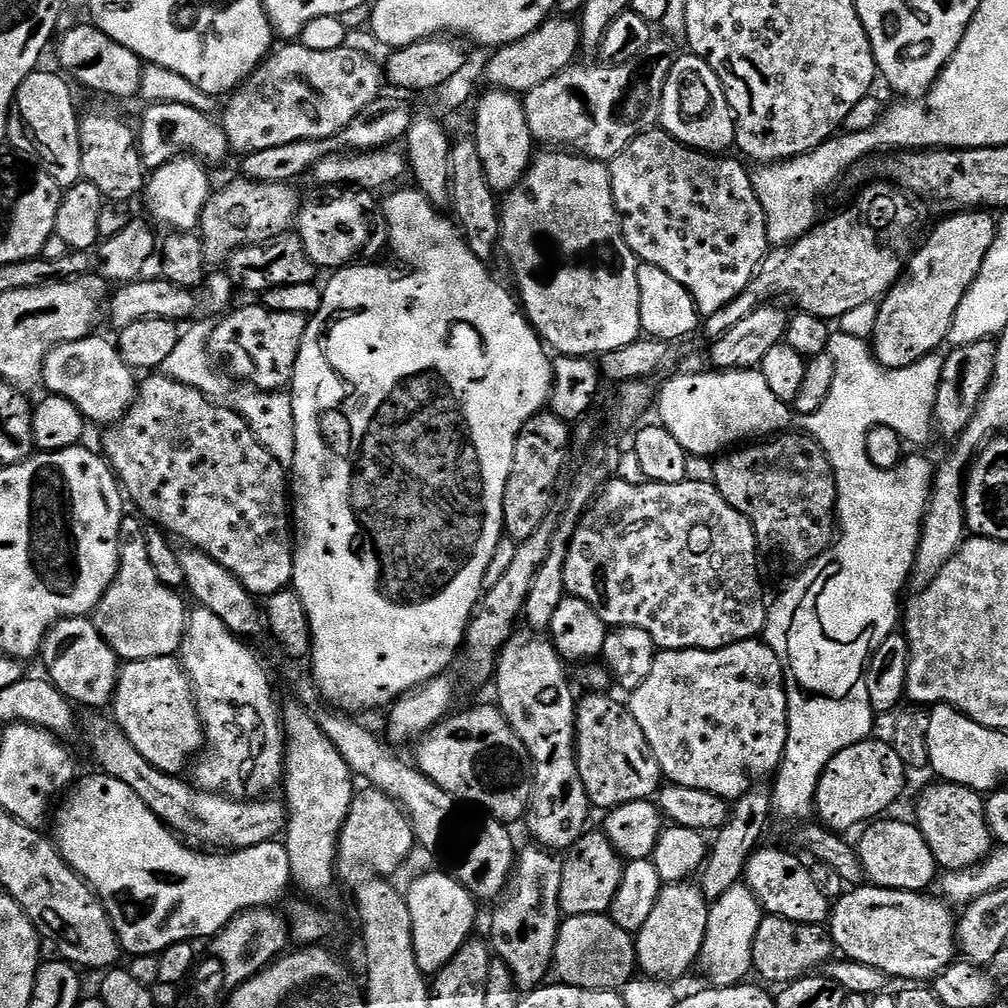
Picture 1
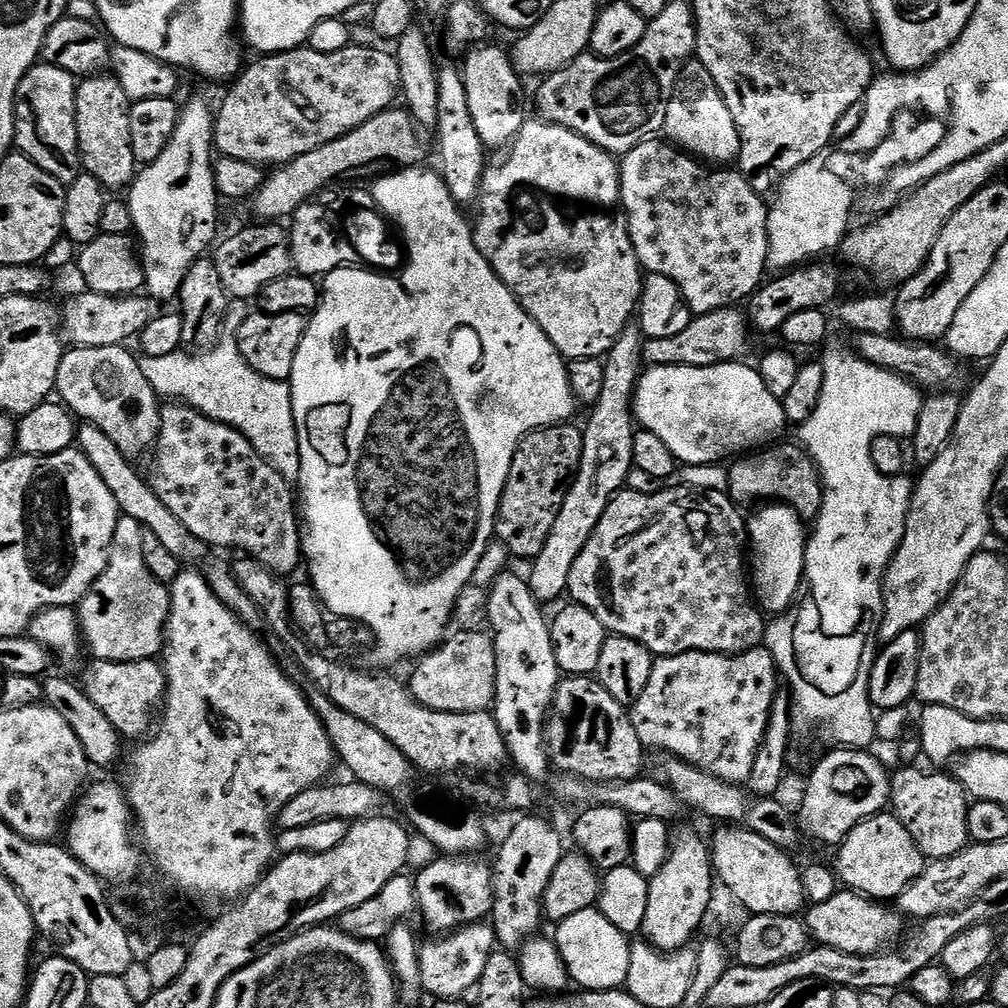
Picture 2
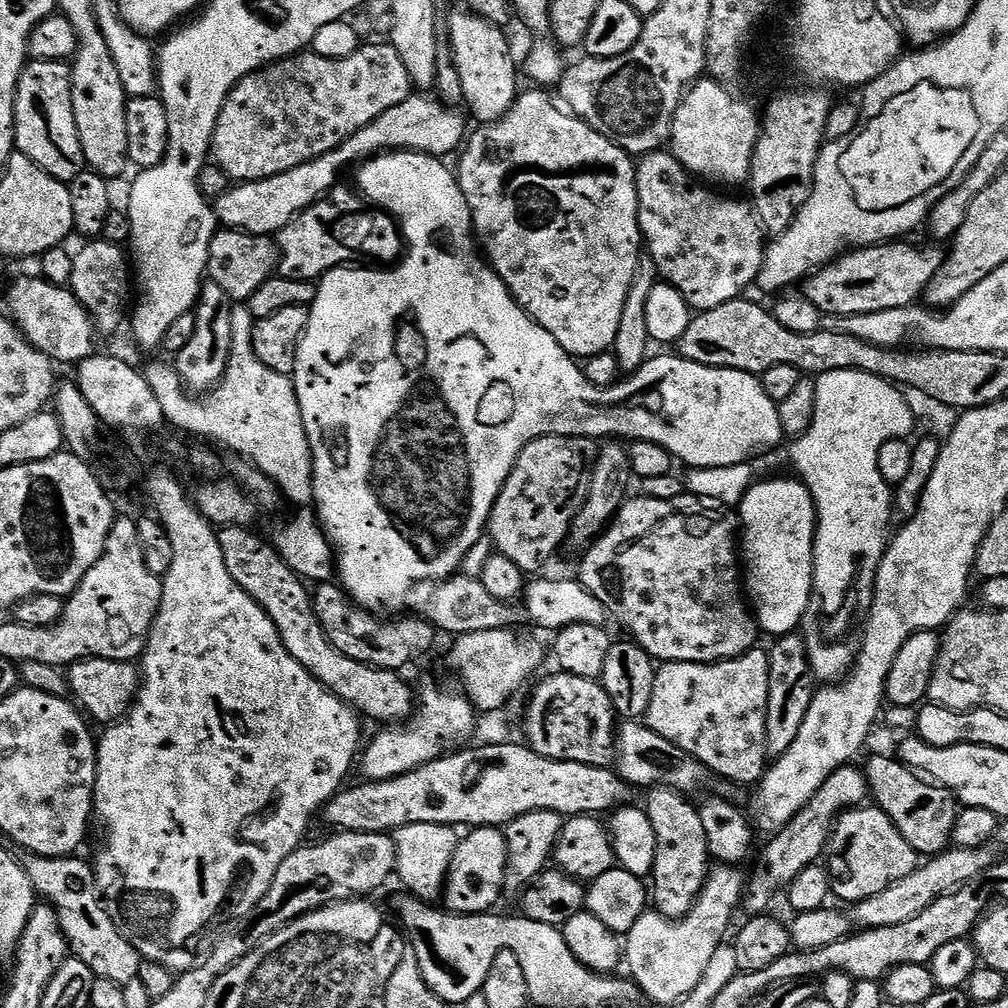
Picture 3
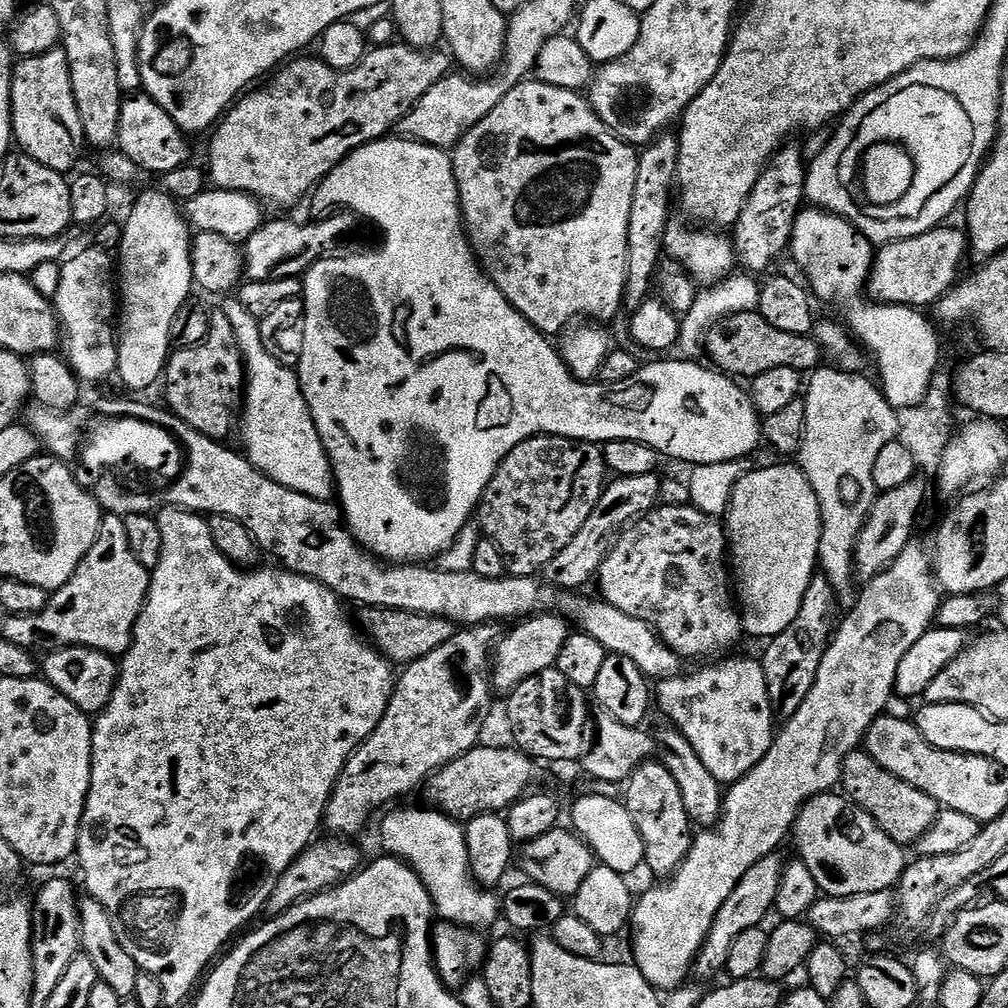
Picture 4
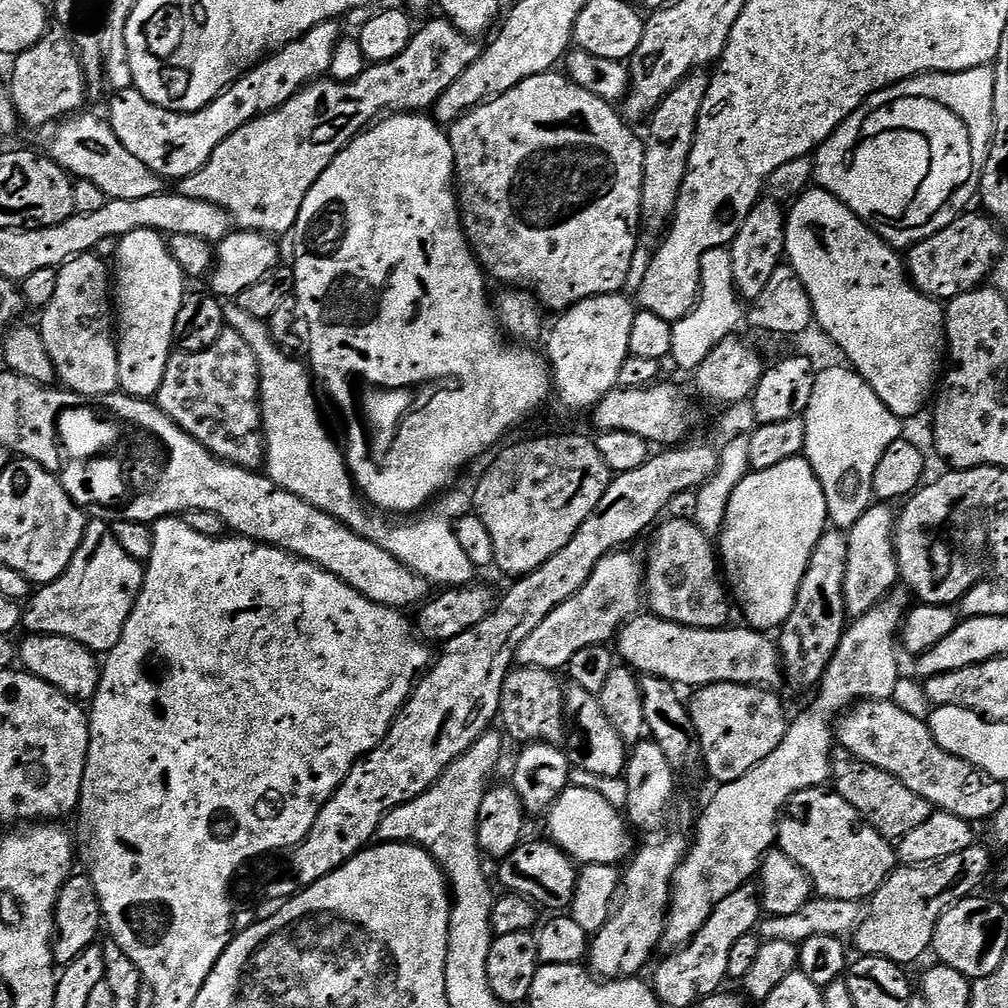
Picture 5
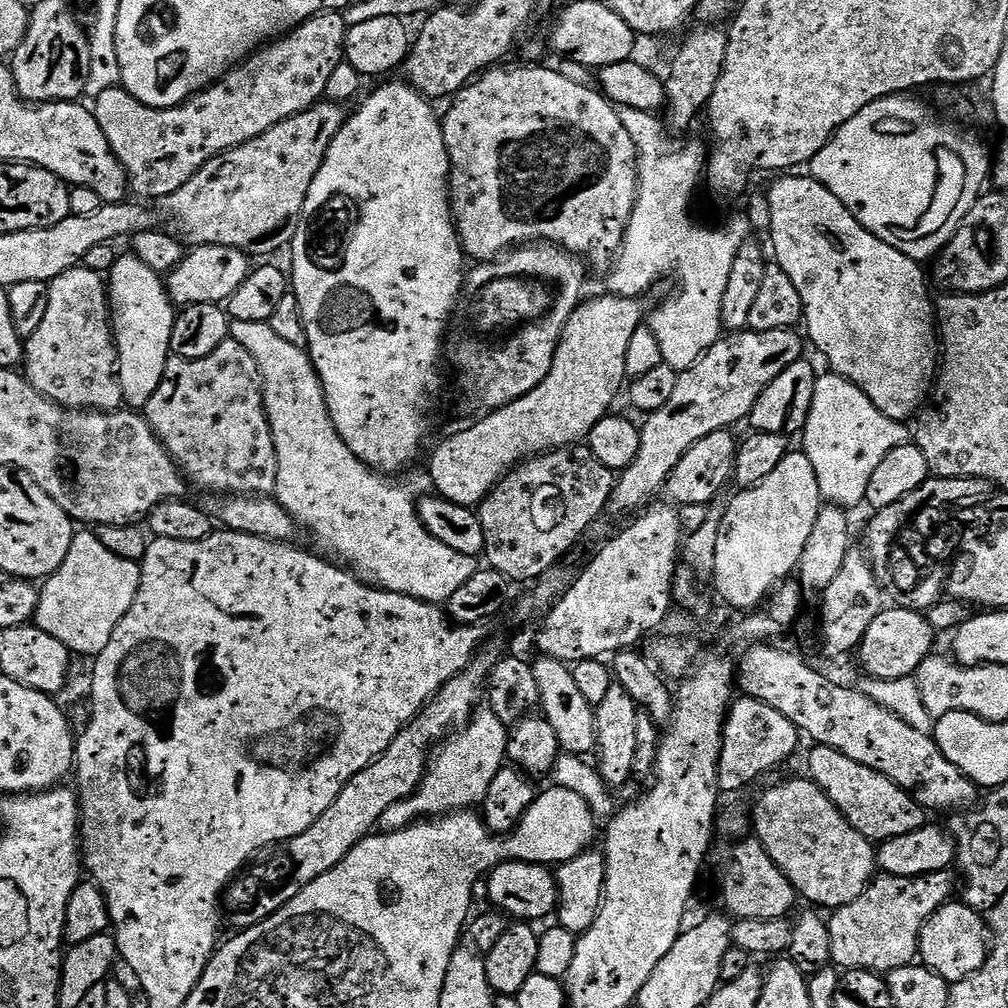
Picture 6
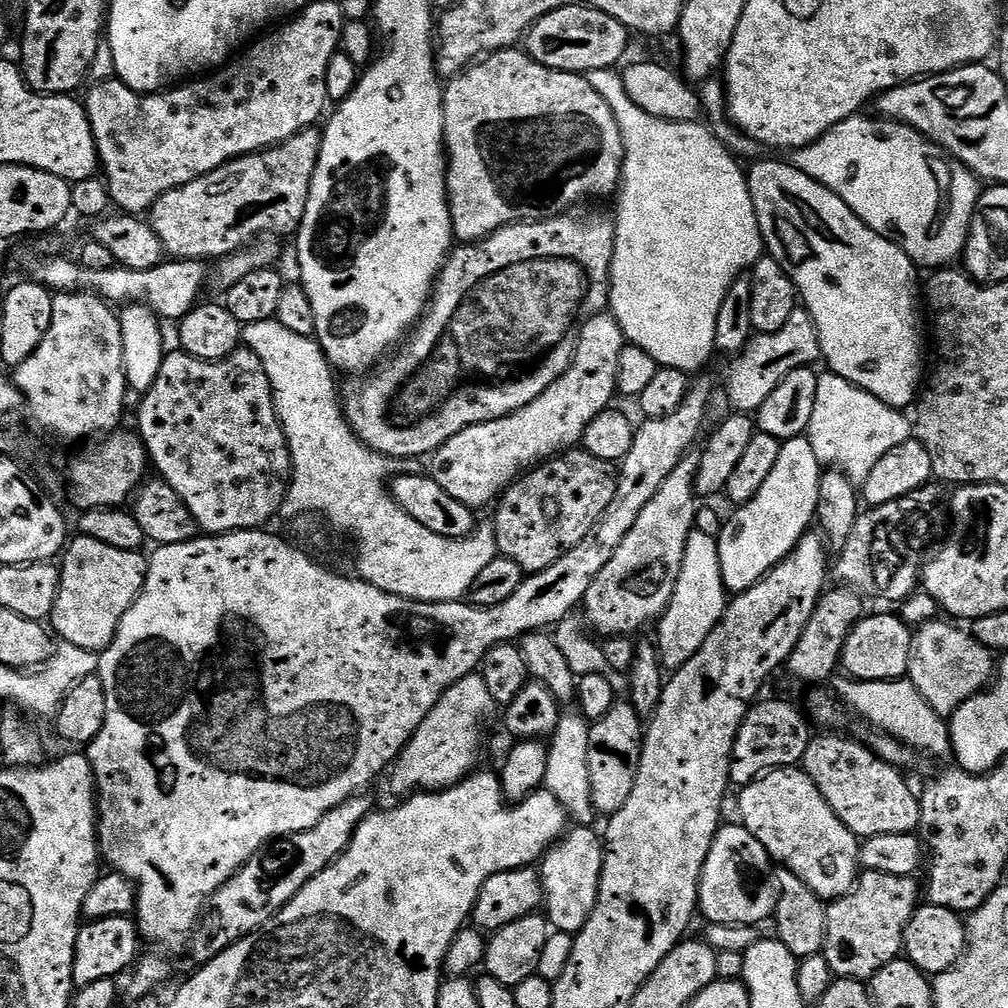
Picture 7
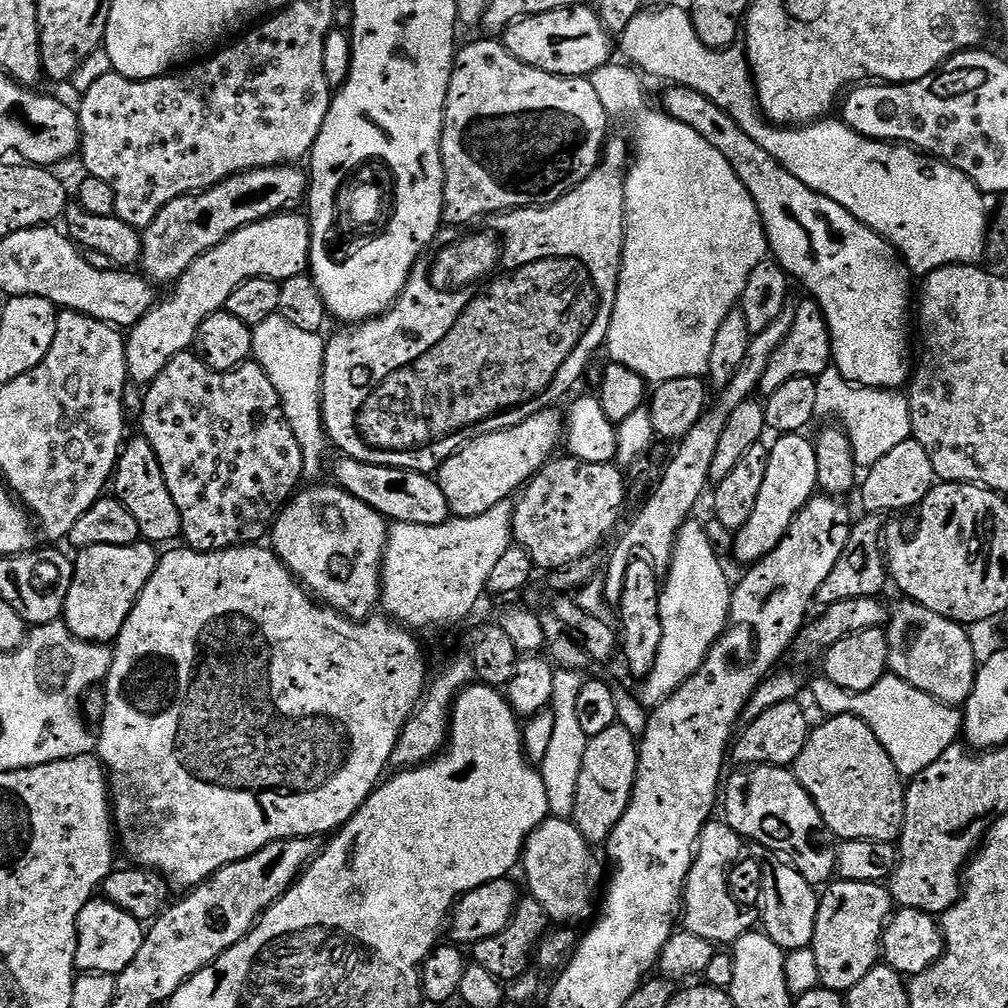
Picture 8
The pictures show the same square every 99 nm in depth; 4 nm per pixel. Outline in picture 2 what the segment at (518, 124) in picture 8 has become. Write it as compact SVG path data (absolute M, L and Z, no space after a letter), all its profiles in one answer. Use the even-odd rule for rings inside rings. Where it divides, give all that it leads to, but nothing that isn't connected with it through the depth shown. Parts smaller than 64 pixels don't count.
M539 118L529 119L524 123L520 135L511 145L511 152L512 157L505 164L493 163L484 170L484 181L480 187L478 201L480 217L474 220L472 234L474 242L483 256L490 261L499 280L516 295L516 300L524 308L524 313L544 331L546 338L550 338L550 342L558 349L561 356L569 361L603 358L612 349L624 327L637 315L642 287L640 260L636 257L628 233L628 215L624 213L624 203L620 200L620 165L617 157L611 152L594 146L594 142L579 136L574 130L566 130L562 126L550 124L547 120Z

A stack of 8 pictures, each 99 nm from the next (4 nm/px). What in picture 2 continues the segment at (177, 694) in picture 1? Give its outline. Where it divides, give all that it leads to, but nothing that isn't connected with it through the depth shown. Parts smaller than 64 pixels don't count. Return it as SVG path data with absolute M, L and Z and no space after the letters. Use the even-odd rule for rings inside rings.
M96 660L93 665L88 672L88 681L83 681L82 684L90 702L94 702L94 706L98 706L98 710L102 710L106 718L110 718L114 730L118 730L121 737L147 737L153 727L154 717L164 703L164 693L168 691L168 680L164 677L163 667L156 660L134 662ZM152 715L154 715L153 720ZM148 727L150 727L149 732Z

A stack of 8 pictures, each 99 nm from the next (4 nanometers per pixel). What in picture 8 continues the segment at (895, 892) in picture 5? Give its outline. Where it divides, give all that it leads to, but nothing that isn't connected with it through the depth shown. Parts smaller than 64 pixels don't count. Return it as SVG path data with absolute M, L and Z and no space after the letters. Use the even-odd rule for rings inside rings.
M837 879L823 889L818 906L818 918L814 922L814 938L810 945L814 950L814 958L818 961L818 978L823 987L846 994L851 988L858 986L858 982L862 982L862 978L866 978L870 970L874 970L876 965L881 963L884 926L893 911L894 901L891 891L880 882L871 884Z

